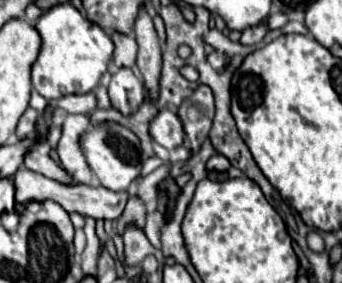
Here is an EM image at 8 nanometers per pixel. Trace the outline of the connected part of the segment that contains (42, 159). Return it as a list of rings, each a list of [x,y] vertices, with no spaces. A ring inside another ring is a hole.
[[[36,142],[24,156],[24,166],[28,170],[34,170],[38,174],[44,174],[46,178],[52,178],[52,180],[58,180],[62,184],[74,184],[72,176],[60,168],[48,154],[48,146],[44,142]]]

